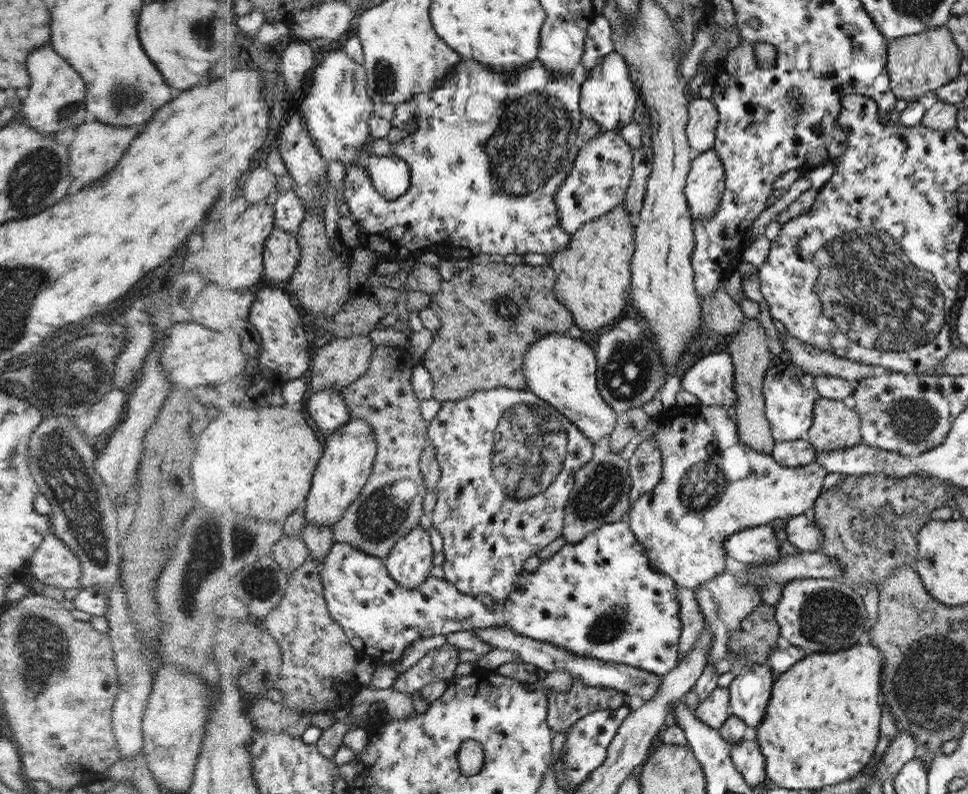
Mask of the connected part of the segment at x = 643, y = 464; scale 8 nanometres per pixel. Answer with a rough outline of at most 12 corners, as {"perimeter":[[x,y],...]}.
{"perimeter":[[649,437],[628,461],[629,503],[652,491],[662,478],[659,444]]}

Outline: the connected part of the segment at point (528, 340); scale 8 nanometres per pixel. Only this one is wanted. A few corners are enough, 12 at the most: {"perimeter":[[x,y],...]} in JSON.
{"perimeter":[[550,266],[445,280],[424,364],[440,403],[529,390],[524,357],[566,333]]}

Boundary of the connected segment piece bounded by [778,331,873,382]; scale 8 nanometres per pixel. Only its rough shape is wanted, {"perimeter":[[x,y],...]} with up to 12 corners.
{"perimeter":[[778,332],[790,362],[816,378],[856,382],[870,364],[848,360]]}

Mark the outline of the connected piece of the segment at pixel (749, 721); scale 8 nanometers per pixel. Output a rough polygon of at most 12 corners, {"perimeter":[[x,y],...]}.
{"perimeter":[[768,664],[737,668],[730,714],[756,730],[774,684]]}

